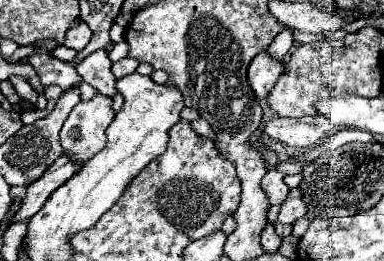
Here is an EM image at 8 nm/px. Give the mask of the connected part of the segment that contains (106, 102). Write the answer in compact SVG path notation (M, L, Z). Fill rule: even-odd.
M98 93L90 101L80 101L60 131L64 153L82 163L94 157L106 145L106 129L114 115L112 97Z

